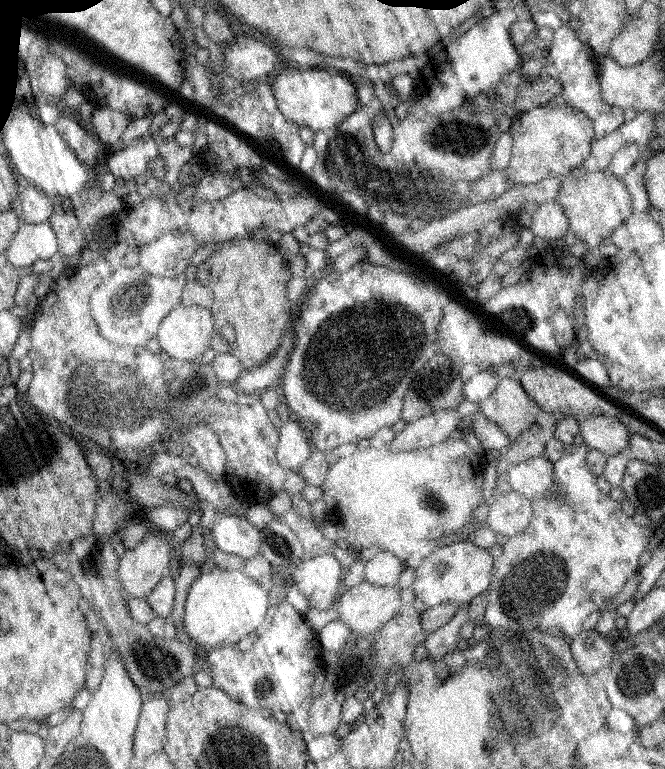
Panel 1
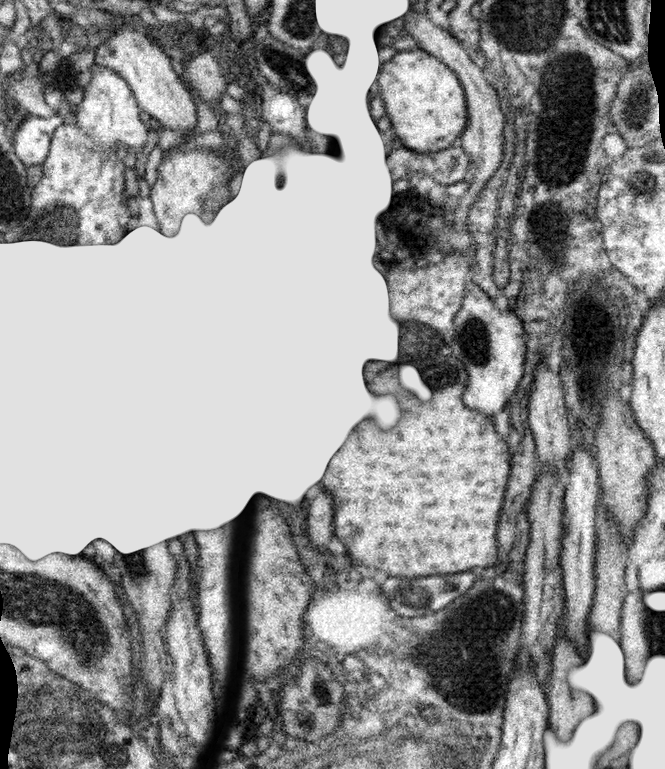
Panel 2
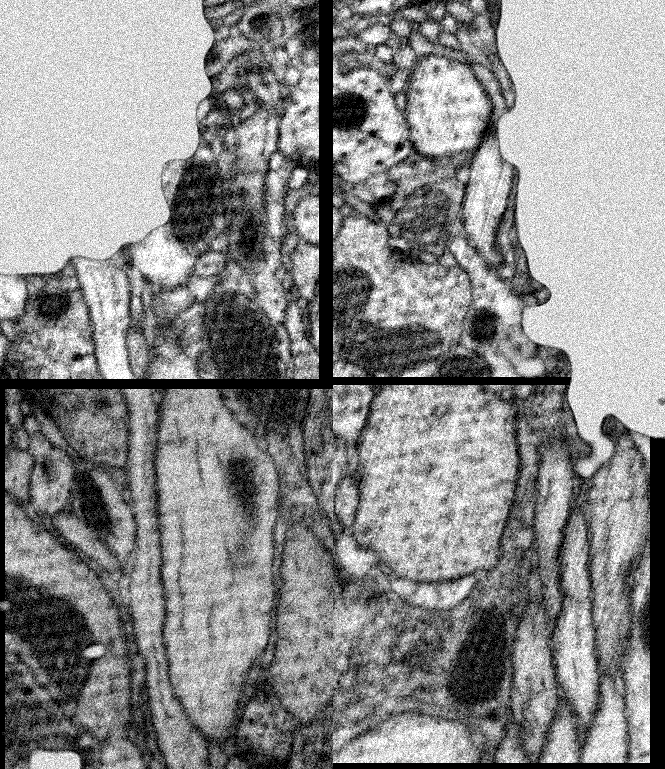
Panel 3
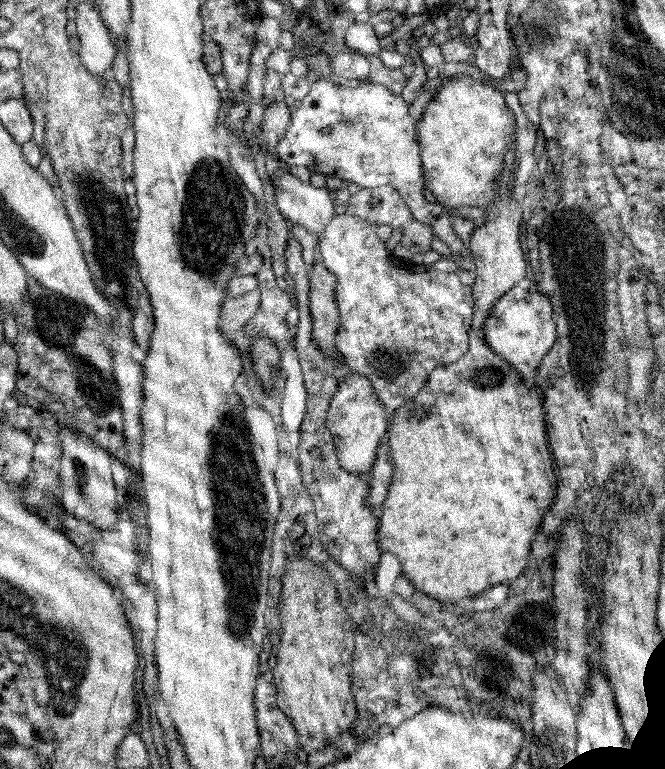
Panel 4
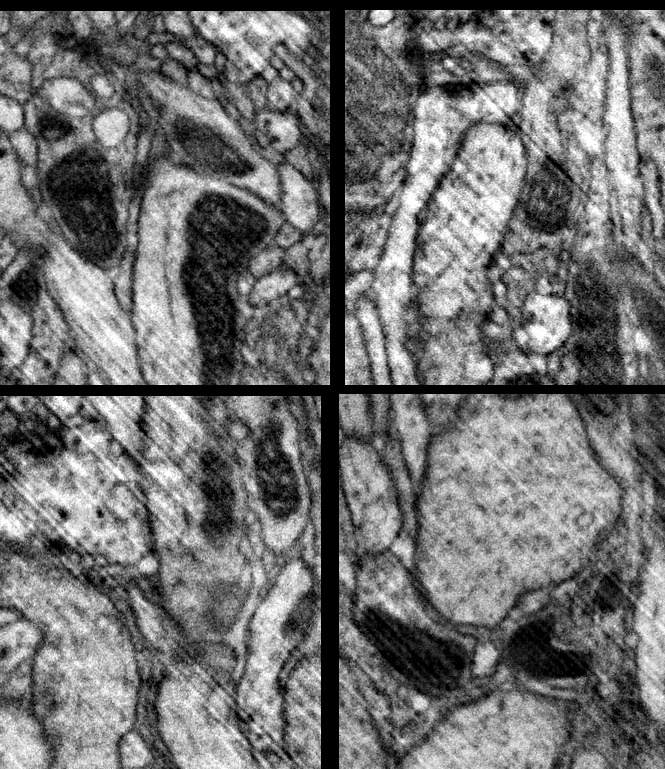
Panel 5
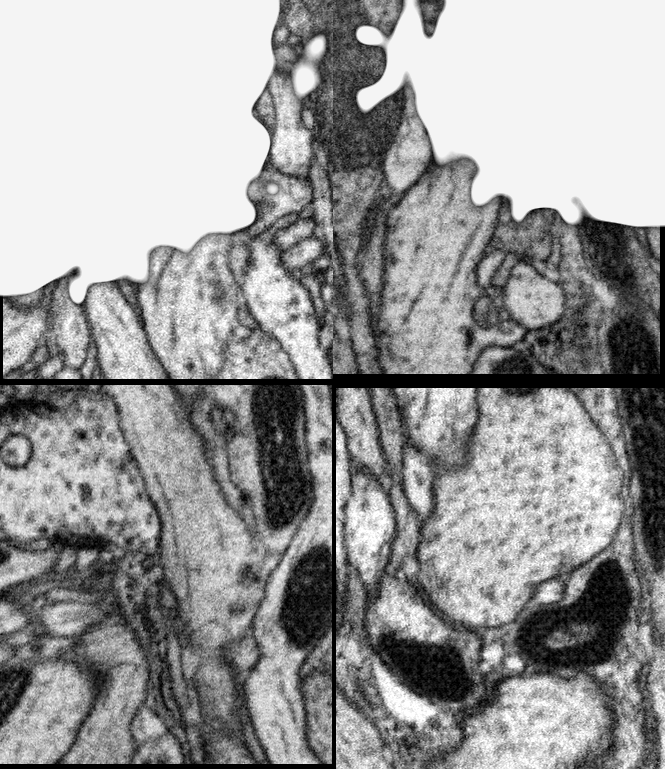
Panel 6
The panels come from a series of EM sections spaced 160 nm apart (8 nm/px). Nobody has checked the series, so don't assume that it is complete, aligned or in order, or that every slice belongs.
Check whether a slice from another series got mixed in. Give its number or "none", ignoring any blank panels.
1

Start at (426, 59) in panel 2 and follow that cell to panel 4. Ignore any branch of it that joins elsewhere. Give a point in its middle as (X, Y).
(464, 138)

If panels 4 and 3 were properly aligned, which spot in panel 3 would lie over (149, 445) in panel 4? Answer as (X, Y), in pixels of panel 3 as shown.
(153, 449)

